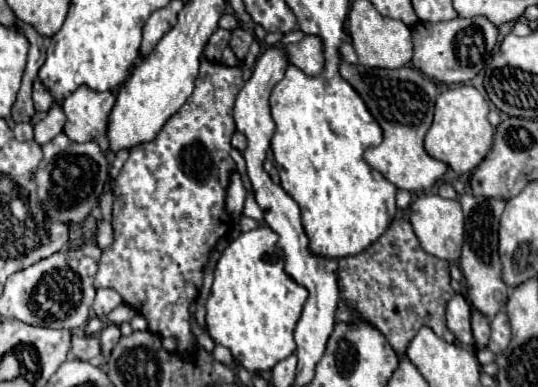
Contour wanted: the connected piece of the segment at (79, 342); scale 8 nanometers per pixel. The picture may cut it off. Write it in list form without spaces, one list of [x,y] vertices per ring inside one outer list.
[[[73,335],[71,341],[71,353],[77,359],[85,359],[85,361],[93,361],[101,355],[101,347],[99,347],[99,337],[97,335]]]

